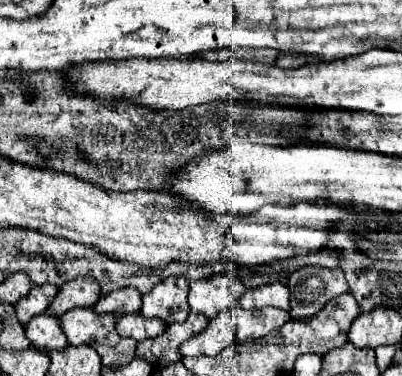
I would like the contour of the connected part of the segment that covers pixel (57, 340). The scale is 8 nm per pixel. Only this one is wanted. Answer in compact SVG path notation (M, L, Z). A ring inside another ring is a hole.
M48 313L36 315L28 323L26 337L28 337L28 341L34 349L40 349L40 351L46 351L46 353L68 347L66 335L60 329L60 321L52 315L48 315Z

